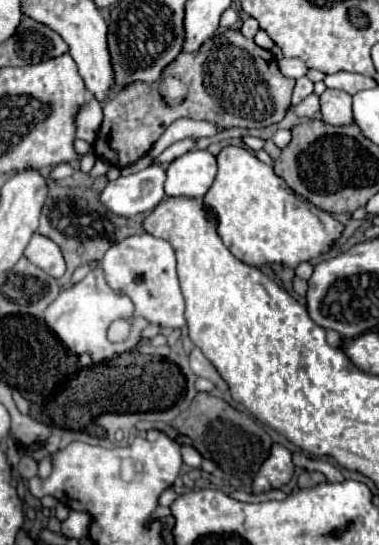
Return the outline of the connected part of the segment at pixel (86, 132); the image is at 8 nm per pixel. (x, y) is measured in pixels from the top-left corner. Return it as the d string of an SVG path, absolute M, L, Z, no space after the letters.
M90 100L84 108L80 108L80 112L76 116L76 138L86 140L86 142L94 142L96 134L100 130L100 122L102 122L100 102Z

